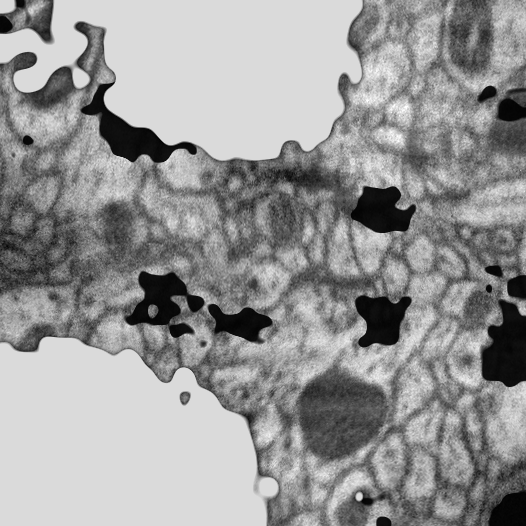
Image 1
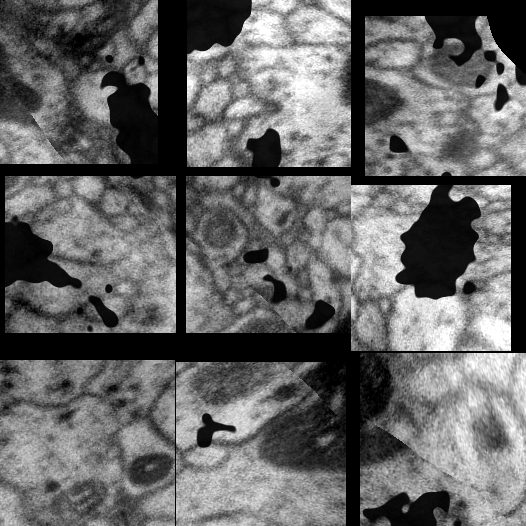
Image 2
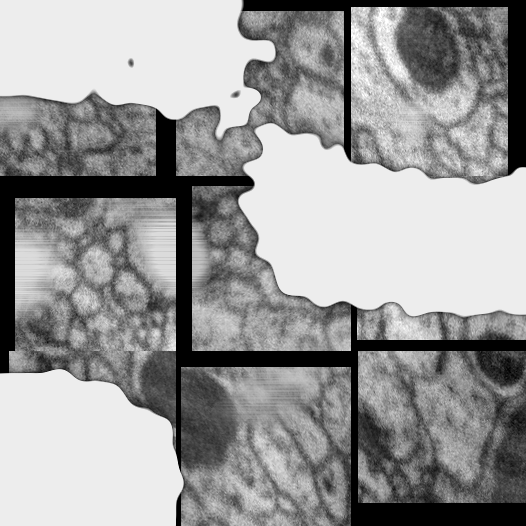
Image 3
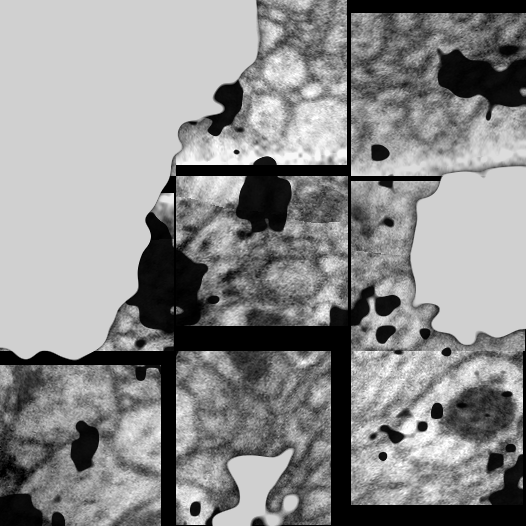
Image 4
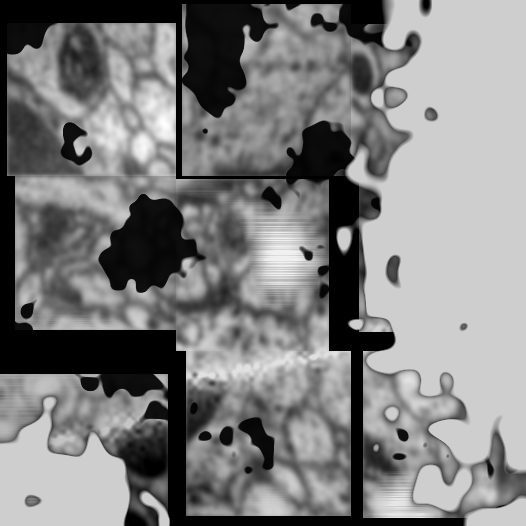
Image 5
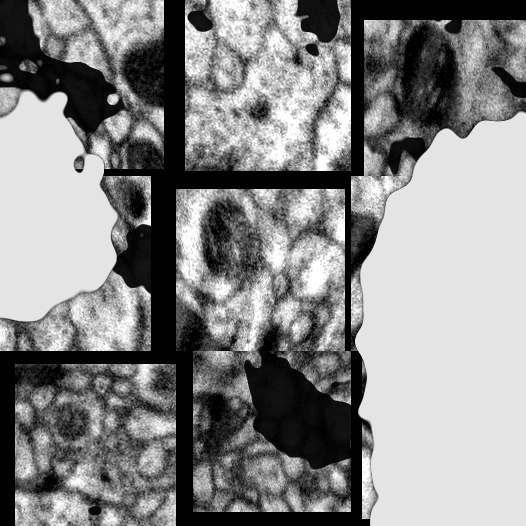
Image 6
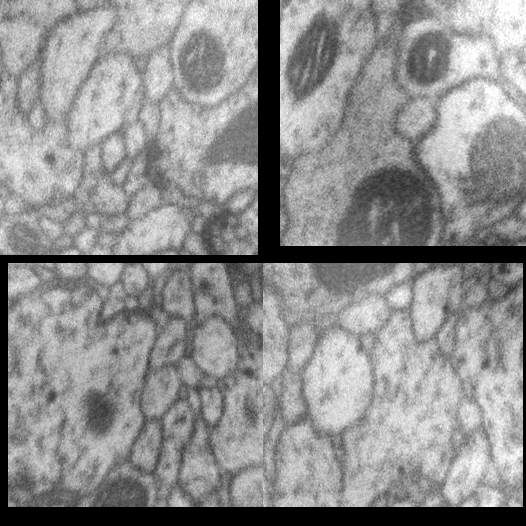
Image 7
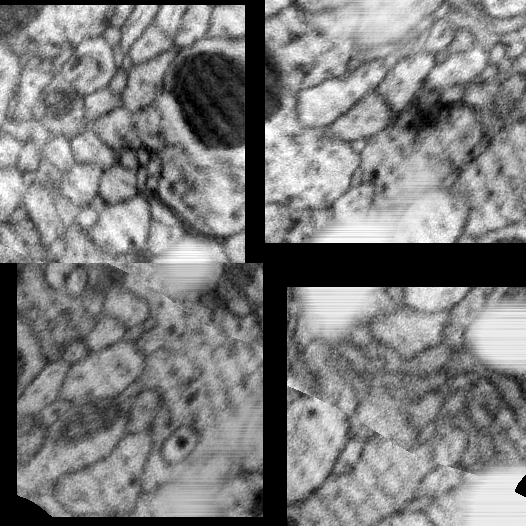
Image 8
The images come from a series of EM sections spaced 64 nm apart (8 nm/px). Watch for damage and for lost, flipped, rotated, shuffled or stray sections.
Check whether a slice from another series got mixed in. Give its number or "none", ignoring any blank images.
none

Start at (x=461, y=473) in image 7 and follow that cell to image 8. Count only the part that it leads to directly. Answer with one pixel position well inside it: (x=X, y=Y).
(x=362, y=120)

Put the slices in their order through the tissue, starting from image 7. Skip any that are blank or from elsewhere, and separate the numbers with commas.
7, 2, 6, 5, 1, 8, 3, 4

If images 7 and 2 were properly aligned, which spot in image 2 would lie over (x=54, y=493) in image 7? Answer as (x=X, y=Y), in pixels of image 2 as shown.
(x=461, y=122)

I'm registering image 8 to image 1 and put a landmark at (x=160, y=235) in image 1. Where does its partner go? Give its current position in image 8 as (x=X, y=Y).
(x=350, y=357)

